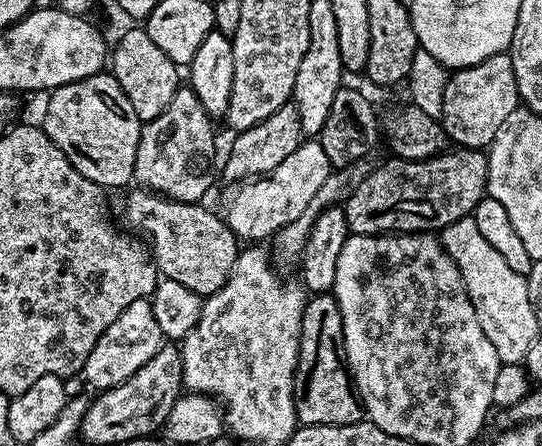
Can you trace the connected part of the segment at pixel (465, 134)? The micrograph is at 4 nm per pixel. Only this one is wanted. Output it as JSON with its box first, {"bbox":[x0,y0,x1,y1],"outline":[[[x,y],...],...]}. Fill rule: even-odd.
{"bbox":[439,52,518,150],"outline":[[[506,52],[450,73],[446,91],[443,92],[439,121],[450,143],[461,148],[481,150],[493,143],[503,124],[507,124],[507,116],[511,116],[511,112],[518,108],[515,73],[511,56]]]}

